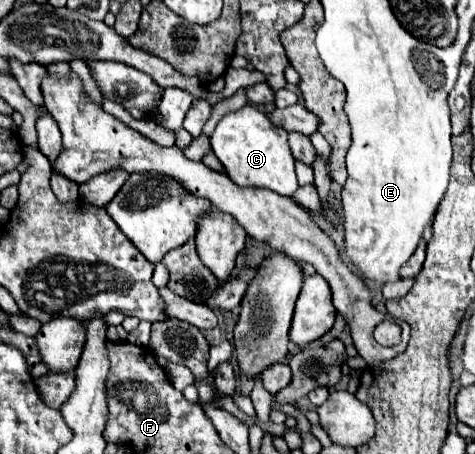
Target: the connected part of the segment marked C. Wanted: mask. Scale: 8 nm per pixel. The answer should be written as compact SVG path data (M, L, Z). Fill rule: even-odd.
M243 106L237 112L225 114L211 134L211 148L225 166L227 176L239 186L266 188L281 196L293 196L299 188L295 178L295 160L287 144L287 132L273 126L271 120L253 106Z

